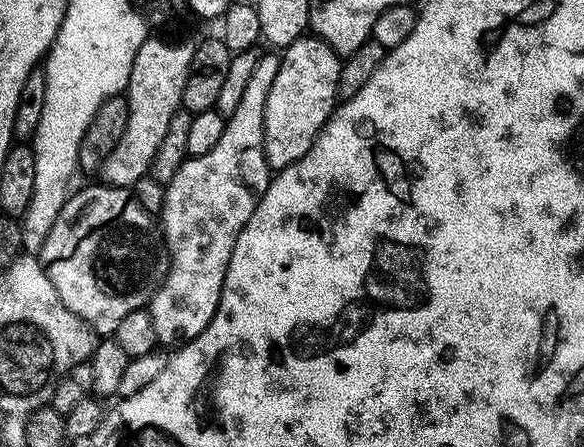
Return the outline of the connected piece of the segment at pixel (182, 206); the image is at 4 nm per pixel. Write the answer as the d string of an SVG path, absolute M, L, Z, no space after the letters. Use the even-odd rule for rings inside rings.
M258 58L255 73L243 93L243 101L239 101L239 109L226 122L223 141L219 141L219 145L215 145L211 153L186 159L178 176L167 187L163 238L171 256L171 266L151 304L157 342L166 348L177 349L195 341L211 325L221 304L225 278L229 272L231 257L235 253L239 233L243 233L243 229L255 213L259 200L267 193L271 182L271 168L265 156L267 99L271 97L271 88L275 85L275 77L279 77L280 68L280 58Z

